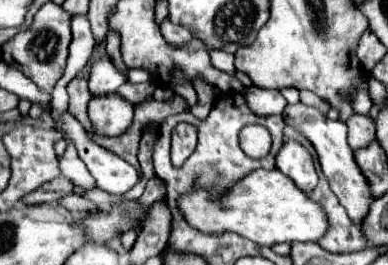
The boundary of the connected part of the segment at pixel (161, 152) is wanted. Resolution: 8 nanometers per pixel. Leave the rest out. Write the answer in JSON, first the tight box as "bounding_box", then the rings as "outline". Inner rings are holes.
{"bounding_box":[153,92,283,204],"outline":[[[233,92],[233,94],[221,94],[221,98],[217,98],[217,102],[213,104],[213,110],[209,112],[205,122],[193,118],[189,112],[167,118],[159,126],[159,136],[157,136],[157,144],[155,144],[155,152],[153,152],[153,164],[155,164],[155,174],[167,184],[167,198],[165,200],[169,204],[169,198],[177,198],[177,194],[181,194],[181,190],[187,190],[189,186],[209,184],[209,186],[225,188],[225,186],[231,186],[231,182],[235,182],[237,178],[243,178],[247,172],[251,172],[255,168],[275,168],[275,154],[279,152],[281,144],[283,144],[283,118],[281,116],[265,116],[265,118],[255,116],[247,108],[245,98],[237,92]],[[179,122],[197,125],[198,142],[195,152],[187,158],[187,162],[181,168],[173,168],[171,160],[169,160],[169,142],[171,142],[171,132]],[[247,124],[263,124],[271,132],[273,146],[271,146],[269,156],[253,160],[253,158],[247,158],[247,154],[241,150],[239,132]]]}

